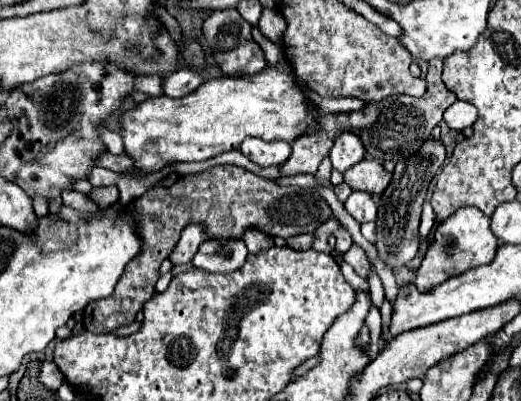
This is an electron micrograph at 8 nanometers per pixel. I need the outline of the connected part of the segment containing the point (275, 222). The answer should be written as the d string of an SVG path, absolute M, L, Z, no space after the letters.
M216 165L194 175L184 175L170 187L156 185L138 197L138 201L132 201L132 209L142 223L140 237L144 241L144 253L140 253L136 261L130 261L112 297L92 301L92 305L84 309L82 319L84 327L90 333L112 333L118 327L134 323L136 313L142 311L144 303L154 295L154 285L160 279L162 261L172 253L180 239L180 231L190 223L204 223L206 239L242 237L242 233L250 227L256 227L272 237L280 235L288 239L292 235L312 233L320 223L328 219L328 203L316 191L280 187L270 179L258 177L236 165Z

